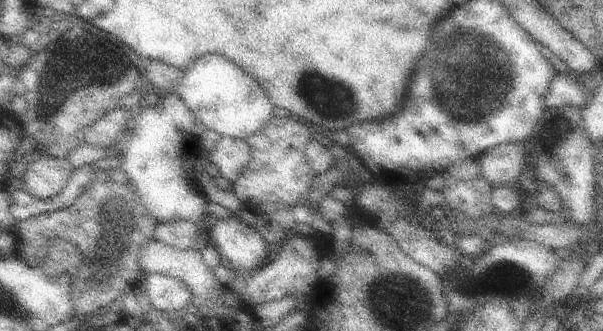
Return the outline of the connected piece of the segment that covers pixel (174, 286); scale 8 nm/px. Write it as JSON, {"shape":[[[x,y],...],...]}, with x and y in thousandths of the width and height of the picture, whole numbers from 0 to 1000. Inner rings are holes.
{"shape":[[[245,831],[239,849],[239,915],[252,934],[262,934],[269,946],[299,946],[308,934],[312,915],[318,915],[318,879],[315,867],[279,831]]]}

